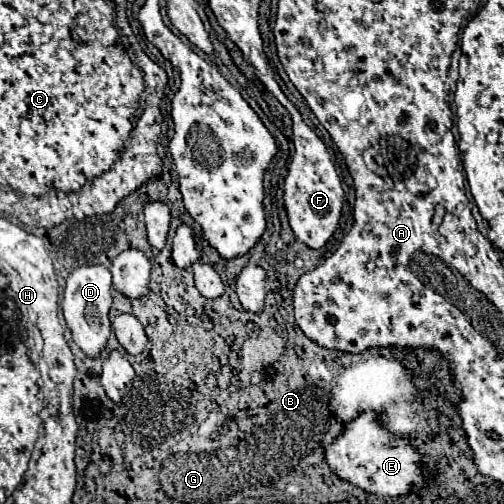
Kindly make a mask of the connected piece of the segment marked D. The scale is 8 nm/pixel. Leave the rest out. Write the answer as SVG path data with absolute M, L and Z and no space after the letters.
M101 264L75 268L67 278L61 308L63 308L65 322L71 328L73 342L81 348L81 352L85 352L85 356L97 358L103 352L103 348L107 346L107 340L111 334L111 322L109 322L111 272Z

